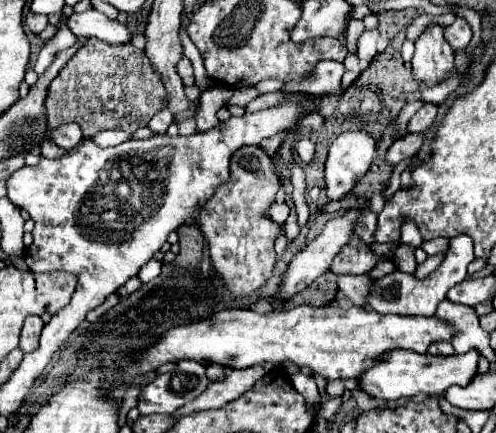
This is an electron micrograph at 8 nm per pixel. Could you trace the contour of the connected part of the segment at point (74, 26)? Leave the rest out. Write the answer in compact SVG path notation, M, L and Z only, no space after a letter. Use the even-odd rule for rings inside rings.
M96 9L70 15L68 25L76 37L80 37L80 35L98 37L114 47L132 41L132 33L124 23L120 23L116 19L108 19L104 13L100 13Z

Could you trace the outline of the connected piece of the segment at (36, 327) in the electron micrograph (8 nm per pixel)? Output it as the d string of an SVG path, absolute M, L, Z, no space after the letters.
M28 315L28 319L24 321L22 335L20 335L20 349L24 353L30 353L38 347L38 337L40 337L42 327L44 327L44 323L38 315Z

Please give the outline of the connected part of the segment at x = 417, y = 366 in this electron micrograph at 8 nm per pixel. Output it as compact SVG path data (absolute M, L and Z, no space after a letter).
M476 349L464 353L464 355L416 355L412 351L390 351L381 357L376 367L364 371L360 375L360 389L366 391L370 397L382 399L382 401L398 401L406 397L416 395L442 395L452 385L468 385L474 375L478 373L478 361L480 353Z

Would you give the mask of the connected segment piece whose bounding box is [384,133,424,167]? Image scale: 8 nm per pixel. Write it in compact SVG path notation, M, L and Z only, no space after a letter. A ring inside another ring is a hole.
M410 133L410 135L394 141L394 143L390 145L390 149L386 151L384 161L386 161L388 165L392 165L392 167L398 165L404 157L416 155L418 149L420 149L420 145L422 145L422 141L424 141L424 133Z

